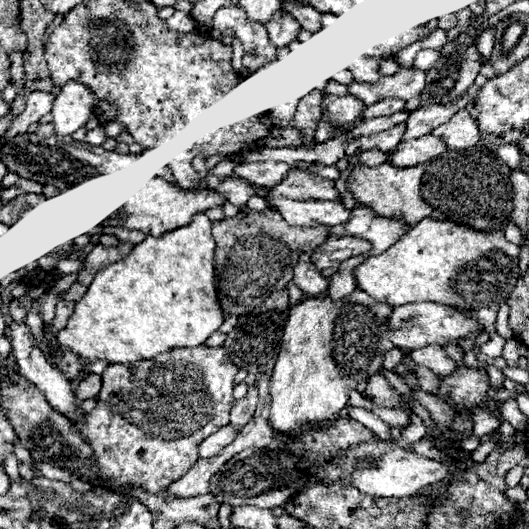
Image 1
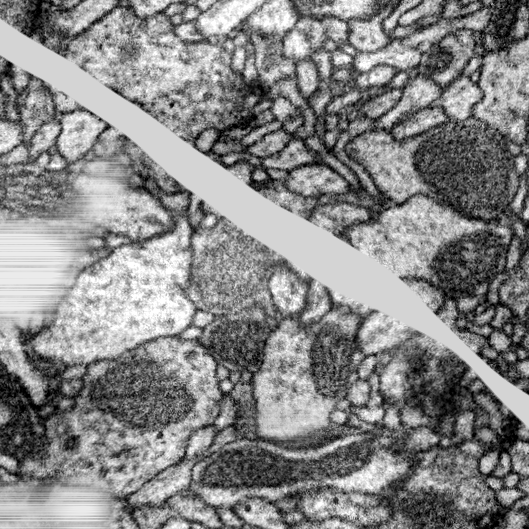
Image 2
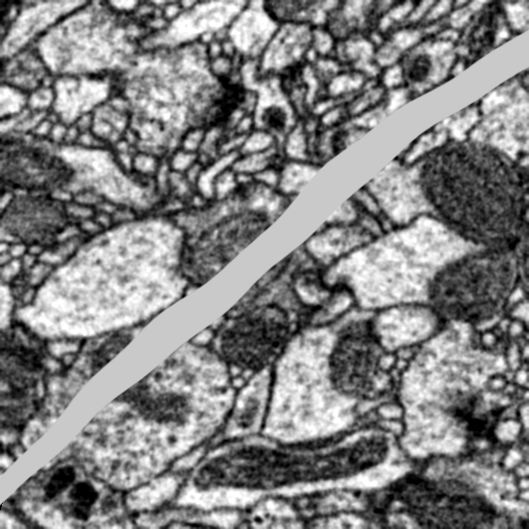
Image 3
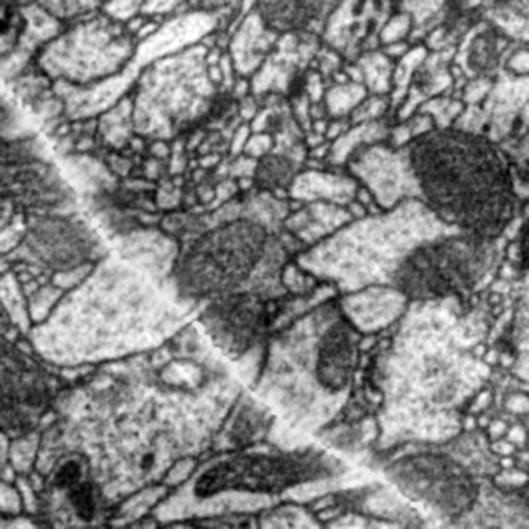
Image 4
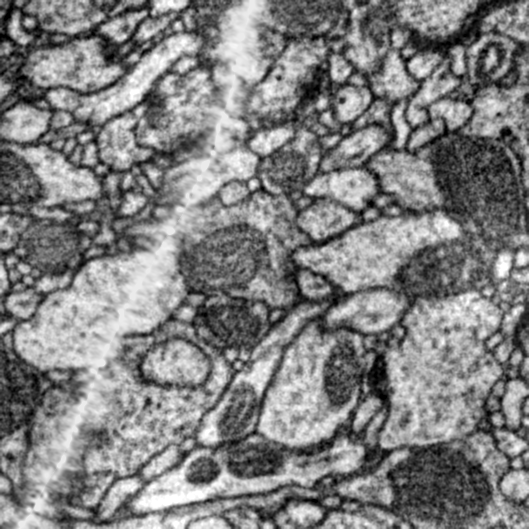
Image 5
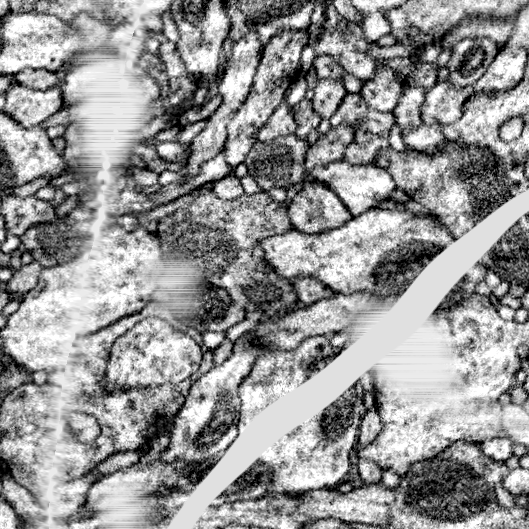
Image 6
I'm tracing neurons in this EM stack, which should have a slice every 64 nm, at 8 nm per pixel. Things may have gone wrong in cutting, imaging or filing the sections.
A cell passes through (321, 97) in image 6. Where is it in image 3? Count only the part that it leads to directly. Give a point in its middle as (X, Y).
(347, 83)

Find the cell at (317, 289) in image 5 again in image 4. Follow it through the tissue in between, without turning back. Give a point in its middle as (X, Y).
(299, 284)

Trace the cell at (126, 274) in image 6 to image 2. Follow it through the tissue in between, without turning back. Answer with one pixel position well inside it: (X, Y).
(138, 294)

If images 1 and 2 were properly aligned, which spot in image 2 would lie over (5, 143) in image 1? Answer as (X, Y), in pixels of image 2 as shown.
(9, 178)

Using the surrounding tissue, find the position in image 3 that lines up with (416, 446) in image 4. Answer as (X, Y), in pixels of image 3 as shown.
(433, 466)

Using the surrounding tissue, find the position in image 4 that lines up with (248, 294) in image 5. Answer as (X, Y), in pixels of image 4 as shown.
(238, 295)

